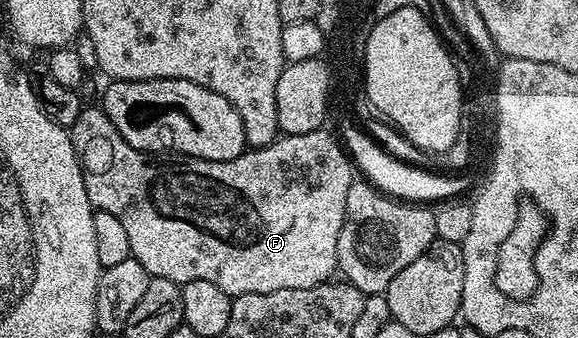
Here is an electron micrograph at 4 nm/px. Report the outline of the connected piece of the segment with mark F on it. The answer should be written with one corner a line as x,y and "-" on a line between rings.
85,107
77,115
77,123
69,126
71,142
79,155
79,166
83,168
85,179
85,191
89,195
89,203
92,209
108,212
113,215
125,227
129,235
130,256
145,267
145,271
151,277
169,279
176,285
182,286
193,279
206,279
221,287
221,291
230,293
232,298
250,293
268,293
269,291
281,291
282,289
304,289
314,285
324,284
332,272
336,272
339,263
337,243
341,235
341,227
345,219
345,199
349,199
349,187
356,180
357,173
353,168
352,160
341,141
331,141
324,134
293,135
288,133
280,135
267,145
248,148
237,159
228,161
206,161
196,157
184,157
182,159
156,159
150,153
142,153
133,148
113,127
109,115
103,113
102,108

